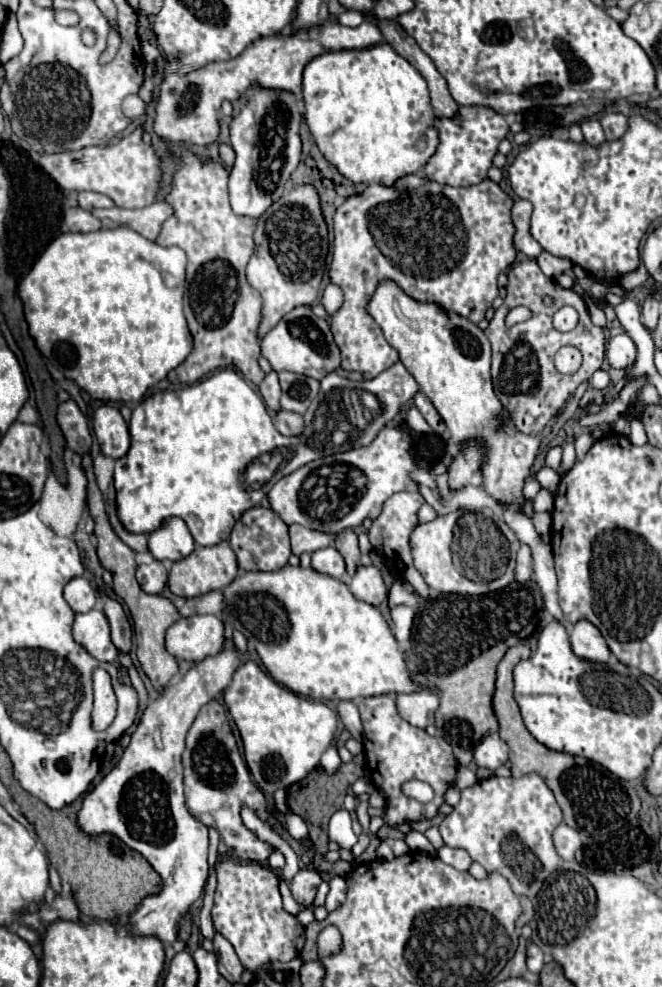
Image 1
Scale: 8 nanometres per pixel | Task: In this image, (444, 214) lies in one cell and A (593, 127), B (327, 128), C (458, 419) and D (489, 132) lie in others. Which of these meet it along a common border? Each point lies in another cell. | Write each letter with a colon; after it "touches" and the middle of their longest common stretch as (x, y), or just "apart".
A: apart
B: touches (395, 181)
C: touches (415, 300)
D: touches (450, 184)

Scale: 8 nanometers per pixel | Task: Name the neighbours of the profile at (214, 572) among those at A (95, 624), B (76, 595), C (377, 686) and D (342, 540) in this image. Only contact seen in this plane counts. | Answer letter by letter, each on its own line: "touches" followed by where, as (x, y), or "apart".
A: apart
B: apart
C: touches (229, 583)
D: apart

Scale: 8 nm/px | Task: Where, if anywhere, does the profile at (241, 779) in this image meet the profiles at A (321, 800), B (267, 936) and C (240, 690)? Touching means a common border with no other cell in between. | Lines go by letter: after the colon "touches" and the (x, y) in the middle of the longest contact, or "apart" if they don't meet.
A: apart
B: touches (245, 861)
C: touches (250, 775)

